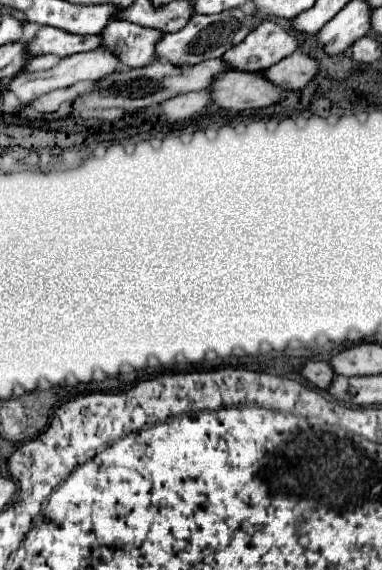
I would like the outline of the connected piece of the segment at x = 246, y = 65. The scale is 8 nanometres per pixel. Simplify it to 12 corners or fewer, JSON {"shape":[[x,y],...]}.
{"shape":[[261,22],[221,60],[257,72],[299,48],[283,26]]}

